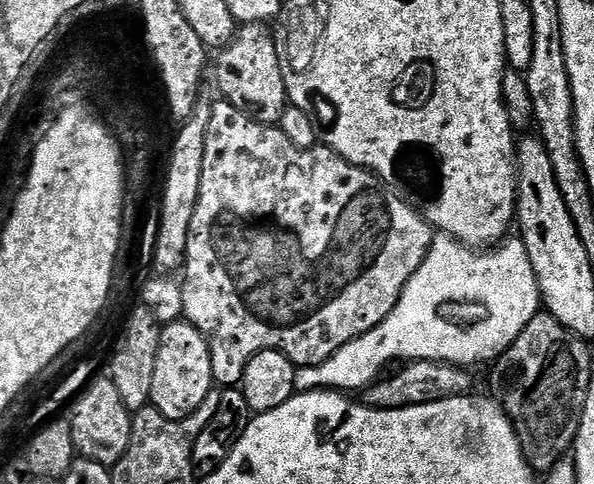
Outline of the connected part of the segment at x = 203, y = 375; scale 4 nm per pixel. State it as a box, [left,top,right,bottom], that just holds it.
[153,318,215,420]

